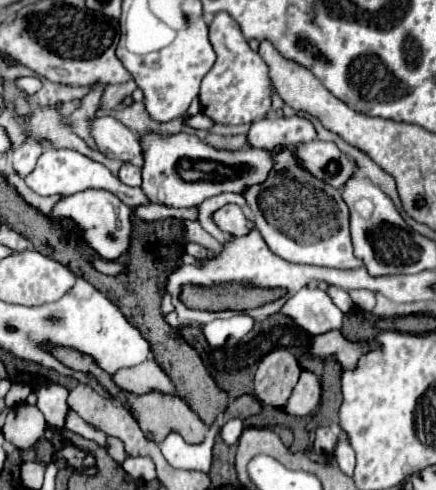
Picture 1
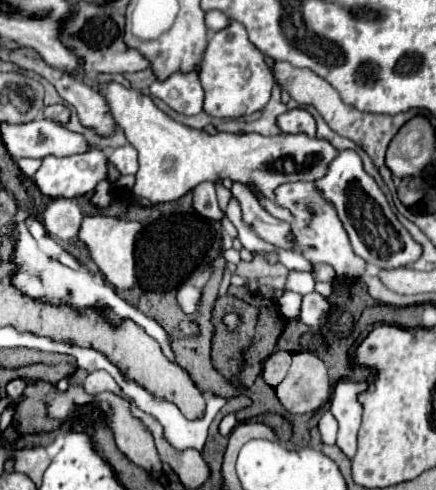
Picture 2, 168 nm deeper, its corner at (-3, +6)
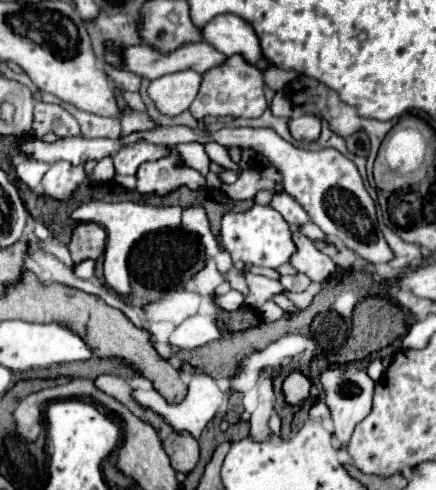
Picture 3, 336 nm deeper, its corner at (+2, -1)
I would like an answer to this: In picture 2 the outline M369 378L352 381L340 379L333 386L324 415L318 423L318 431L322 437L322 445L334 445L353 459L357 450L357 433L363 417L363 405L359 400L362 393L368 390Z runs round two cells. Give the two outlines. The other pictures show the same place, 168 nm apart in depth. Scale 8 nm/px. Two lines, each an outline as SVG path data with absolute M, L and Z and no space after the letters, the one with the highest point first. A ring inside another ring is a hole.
M365 377L359 381L352 381L349 378L340 379L332 387L332 394L326 404L339 425L336 446L350 460L356 454L357 433L363 417L363 405L359 397L368 390L369 385L370 380Z
M324 409L324 415L318 423L318 431L320 431L320 437L322 437L322 445L334 445L336 444L337 432L339 425L336 422L336 419L329 409Z

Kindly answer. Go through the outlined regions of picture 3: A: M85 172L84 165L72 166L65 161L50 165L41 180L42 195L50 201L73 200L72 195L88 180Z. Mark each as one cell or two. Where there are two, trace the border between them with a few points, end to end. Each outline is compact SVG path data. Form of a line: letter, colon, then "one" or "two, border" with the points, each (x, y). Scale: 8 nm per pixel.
A: one

